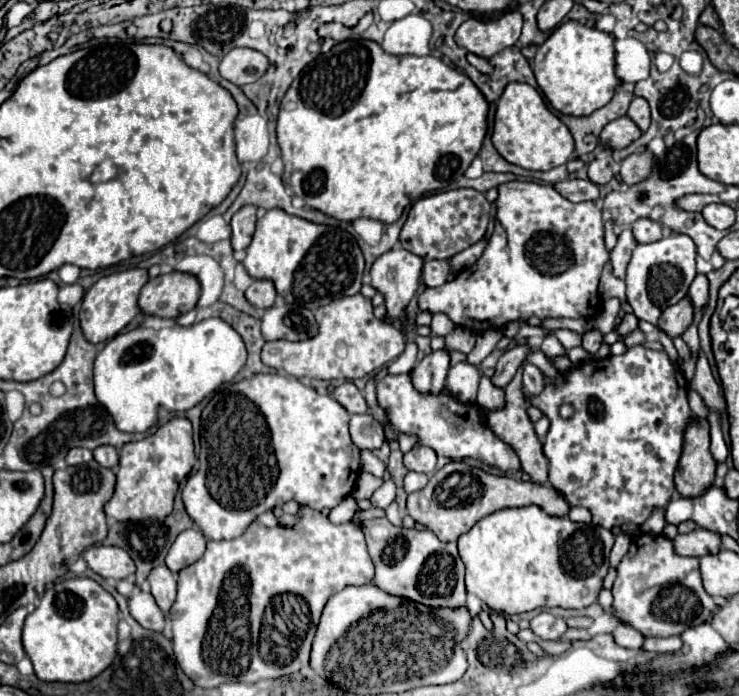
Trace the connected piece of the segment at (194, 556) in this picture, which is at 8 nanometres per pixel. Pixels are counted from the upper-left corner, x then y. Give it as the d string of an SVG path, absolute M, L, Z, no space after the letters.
M187 528L173 542L165 558L165 564L169 566L171 572L179 572L183 566L189 566L193 560L199 560L203 556L205 544L207 540L199 528Z

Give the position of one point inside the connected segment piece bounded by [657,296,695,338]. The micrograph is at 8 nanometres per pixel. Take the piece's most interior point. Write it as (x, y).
(676, 319)

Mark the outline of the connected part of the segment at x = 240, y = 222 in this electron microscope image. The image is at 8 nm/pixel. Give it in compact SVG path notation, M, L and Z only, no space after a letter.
M249 204L233 214L233 218L231 218L231 228L233 228L231 246L235 252L243 252L251 244L251 238L255 232L255 222L257 222L255 212L257 212L257 208Z

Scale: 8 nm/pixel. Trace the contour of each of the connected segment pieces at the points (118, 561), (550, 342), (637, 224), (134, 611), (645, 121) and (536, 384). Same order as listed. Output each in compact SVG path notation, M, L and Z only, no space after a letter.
M91 546L85 550L83 558L89 568L103 578L123 580L135 572L131 556L117 546Z
M547 336L541 344L541 350L545 352L547 358L555 358L555 356L567 356L567 350L563 348L563 344L555 338L555 336Z
M639 218L633 222L633 236L637 242L647 244L647 242L657 242L663 238L661 234L661 226L659 222L651 220L651 218Z
M135 590L129 598L129 612L143 628L149 628L153 632L161 632L165 626L165 614L153 600L151 592Z
M635 96L629 110L627 110L627 116L645 132L649 128L649 122L651 122L651 114L649 114L649 104L645 98L641 96Z
M525 364L523 368L523 390L525 390L525 396L533 396L533 394L539 394L545 386L545 380L543 380L543 372L533 366L533 364Z

